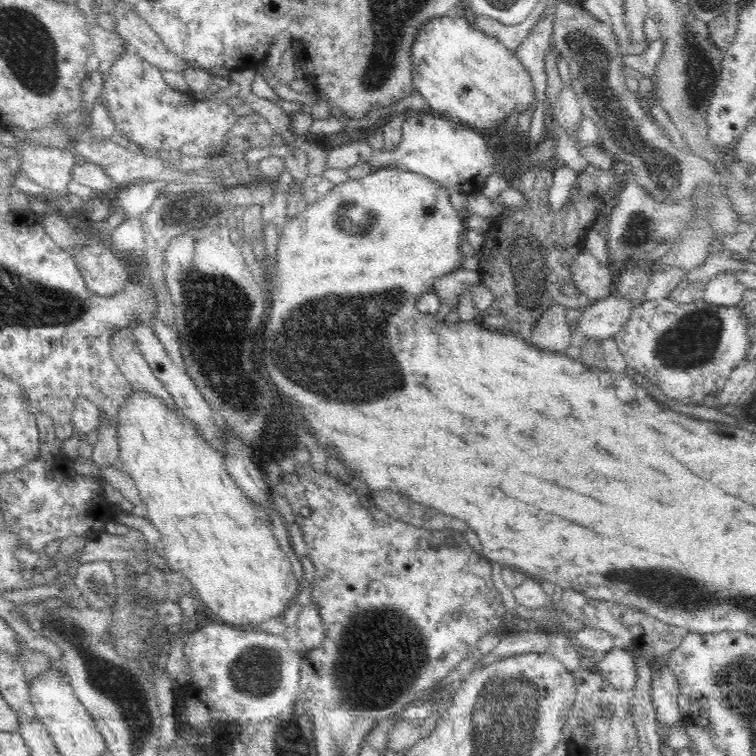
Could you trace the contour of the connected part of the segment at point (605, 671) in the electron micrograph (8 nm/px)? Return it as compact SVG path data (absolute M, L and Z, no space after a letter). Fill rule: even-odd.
M615 646L601 657L594 660L594 669L609 680L614 688L634 690L637 681L635 656L621 646Z

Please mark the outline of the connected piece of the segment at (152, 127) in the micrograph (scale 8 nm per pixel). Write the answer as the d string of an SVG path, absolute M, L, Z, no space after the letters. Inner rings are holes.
M130 48L124 51L111 67L98 100L114 118L115 128L128 138L133 148L138 150L148 153L177 150L182 153L182 158L214 156L214 152L222 146L233 124L240 118L234 113L234 106L226 104L226 96L213 92L208 100L198 101L191 94L172 89L165 80L164 72Z

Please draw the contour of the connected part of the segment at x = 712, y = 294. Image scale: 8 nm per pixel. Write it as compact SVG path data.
M722 271L708 280L704 289L704 300L718 306L737 306L742 302L745 290L744 285L734 275Z

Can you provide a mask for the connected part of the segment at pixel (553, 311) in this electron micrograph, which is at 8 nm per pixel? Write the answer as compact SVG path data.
M564 305L549 306L532 330L532 342L542 350L565 354L574 339L571 322L566 320Z

